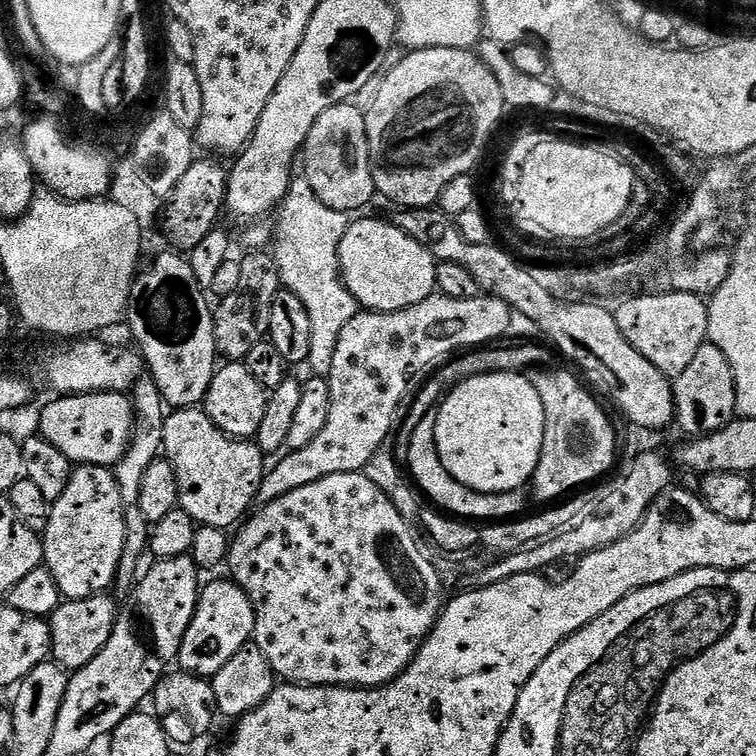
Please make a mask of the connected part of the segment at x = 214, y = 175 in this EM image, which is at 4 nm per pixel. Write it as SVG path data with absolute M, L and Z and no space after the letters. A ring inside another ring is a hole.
M204 154L193 159L190 170L182 174L178 186L166 197L168 204L164 208L164 217L160 220L160 228L164 236L169 240L173 249L181 253L190 254L202 238L206 238L217 227L220 220L220 212L225 211L228 198L228 173L225 161L220 158L213 158ZM225 164L225 168L224 168Z

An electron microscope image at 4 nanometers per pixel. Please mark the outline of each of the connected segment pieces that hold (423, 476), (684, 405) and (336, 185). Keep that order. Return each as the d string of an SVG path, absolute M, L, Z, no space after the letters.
M435 415L422 418L422 422L418 422L418 426L414 426L414 434L406 441L406 448L408 448L407 475L409 477L412 475L413 482L433 500L434 503L432 504L441 513L467 522L508 522L513 519L508 513L508 492L479 492L473 488L468 488L462 482L458 482L458 478L454 478L454 474L450 474L450 470L446 470L446 466L442 466L442 458L438 454L438 446L436 445Z
M706 342L694 354L690 366L675 377L672 385L674 402L676 403L675 427L685 432L685 437L695 438L708 436L711 432L722 430L732 420L737 419L736 379L734 370L722 350L711 342Z
M349 102L326 110L322 114L322 118L318 118L318 122L314 122L302 149L302 164L304 160L302 175L308 179L310 186L314 186L314 194L318 194L318 198L322 202L326 202L326 206L330 206L330 210L349 214L356 214L355 212L359 208L364 208L371 202L372 196L377 195L372 177L372 163L368 153L365 113L361 109L359 112L354 105L355 103Z

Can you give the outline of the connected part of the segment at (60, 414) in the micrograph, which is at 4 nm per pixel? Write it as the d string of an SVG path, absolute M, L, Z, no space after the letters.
M122 392L60 394L40 412L39 435L66 454L73 465L93 464L112 468L124 457L134 431L131 395Z

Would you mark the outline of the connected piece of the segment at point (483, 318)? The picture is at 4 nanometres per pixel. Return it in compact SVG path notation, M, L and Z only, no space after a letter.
M433 294L422 302L406 306L397 312L357 312L342 329L342 334L338 334L338 350L334 350L334 362L330 365L330 374L326 378L330 386L330 418L326 418L326 427L318 433L314 442L310 442L310 446L289 451L289 456L281 455L281 460L265 471L264 481L260 483L259 503L266 505L274 502L290 494L290 490L302 490L302 486L310 486L310 482L318 482L330 474L363 472L370 458L382 446L383 440L393 435L394 423L391 419L408 386L413 383L412 376L419 372L427 373L449 354L475 350L499 341L499 336L511 326L512 319L514 313L506 302L483 294L465 300Z

